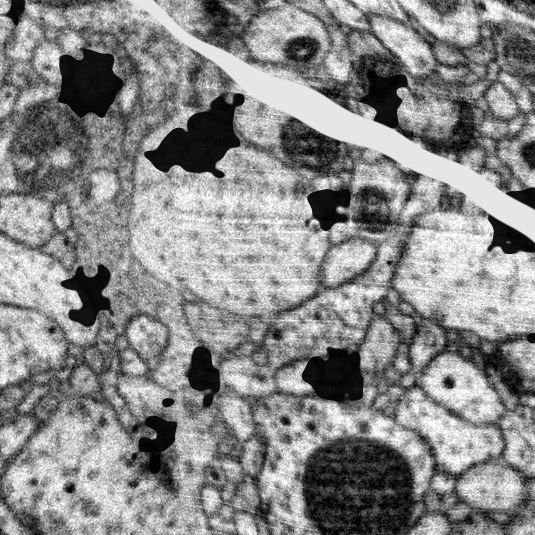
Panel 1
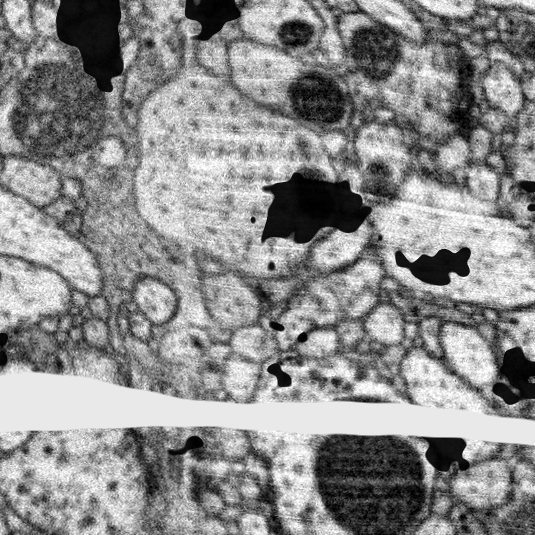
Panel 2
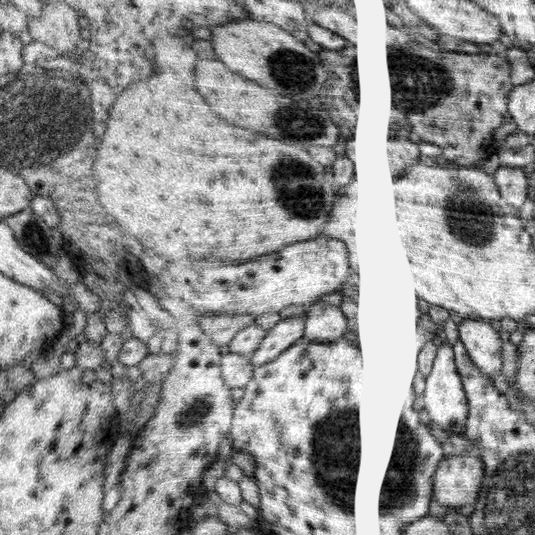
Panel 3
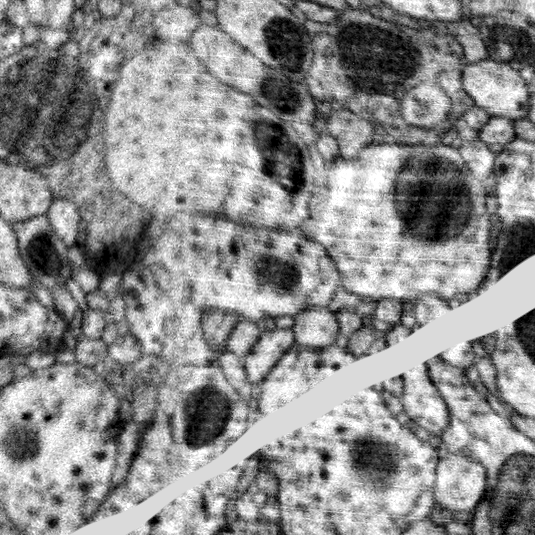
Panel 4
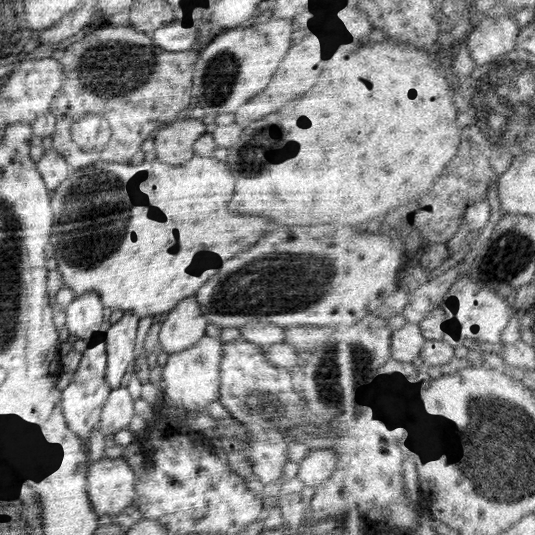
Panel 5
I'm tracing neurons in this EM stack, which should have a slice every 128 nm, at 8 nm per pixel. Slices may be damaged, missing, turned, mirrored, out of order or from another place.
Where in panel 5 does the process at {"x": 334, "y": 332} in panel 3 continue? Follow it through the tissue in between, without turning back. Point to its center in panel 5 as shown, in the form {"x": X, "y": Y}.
{"x": 182, "y": 324}

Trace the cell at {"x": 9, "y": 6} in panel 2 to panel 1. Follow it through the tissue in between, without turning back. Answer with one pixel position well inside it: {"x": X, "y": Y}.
{"x": 27, "y": 34}

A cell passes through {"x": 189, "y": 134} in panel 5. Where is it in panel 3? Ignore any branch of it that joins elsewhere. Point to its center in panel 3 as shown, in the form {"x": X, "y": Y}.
{"x": 399, "y": 155}

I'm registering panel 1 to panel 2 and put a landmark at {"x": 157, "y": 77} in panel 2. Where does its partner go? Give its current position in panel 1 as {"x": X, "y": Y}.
{"x": 150, "y": 106}

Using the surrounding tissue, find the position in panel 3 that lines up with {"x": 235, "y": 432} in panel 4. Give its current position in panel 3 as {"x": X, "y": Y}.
{"x": 226, "y": 426}

